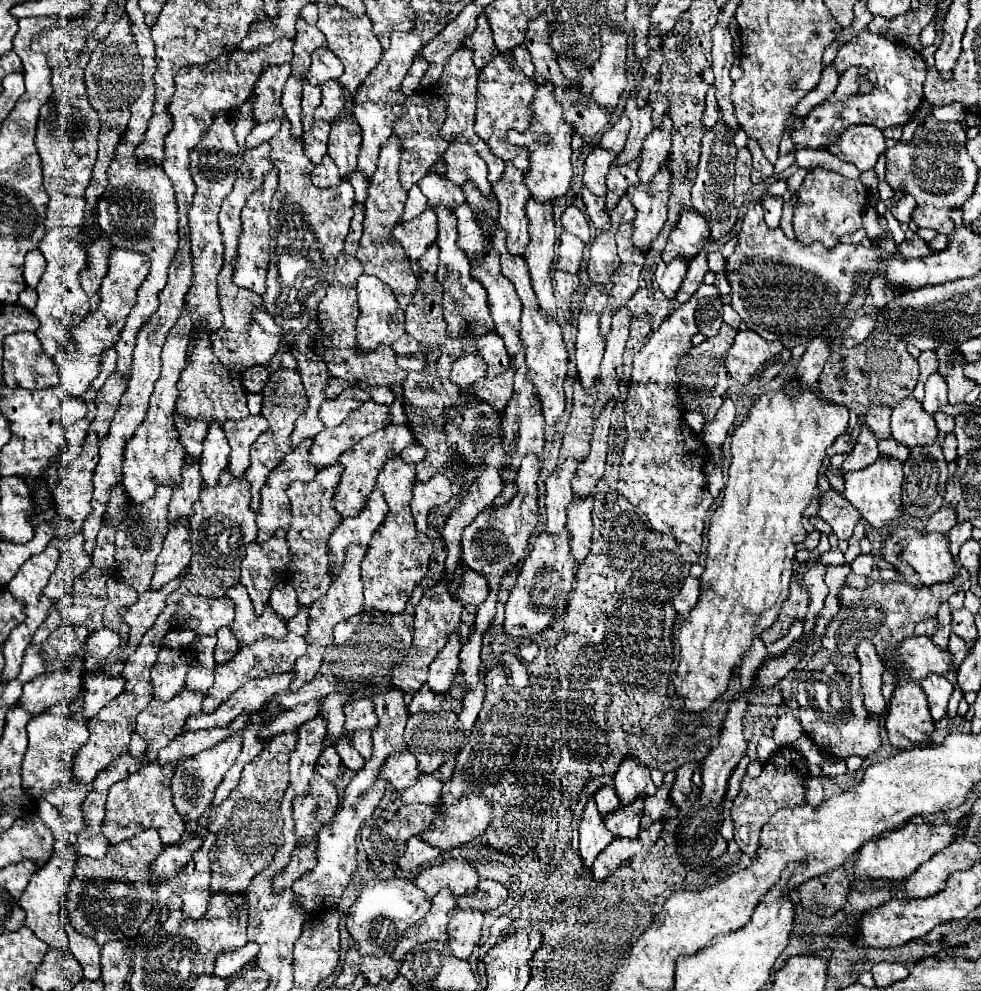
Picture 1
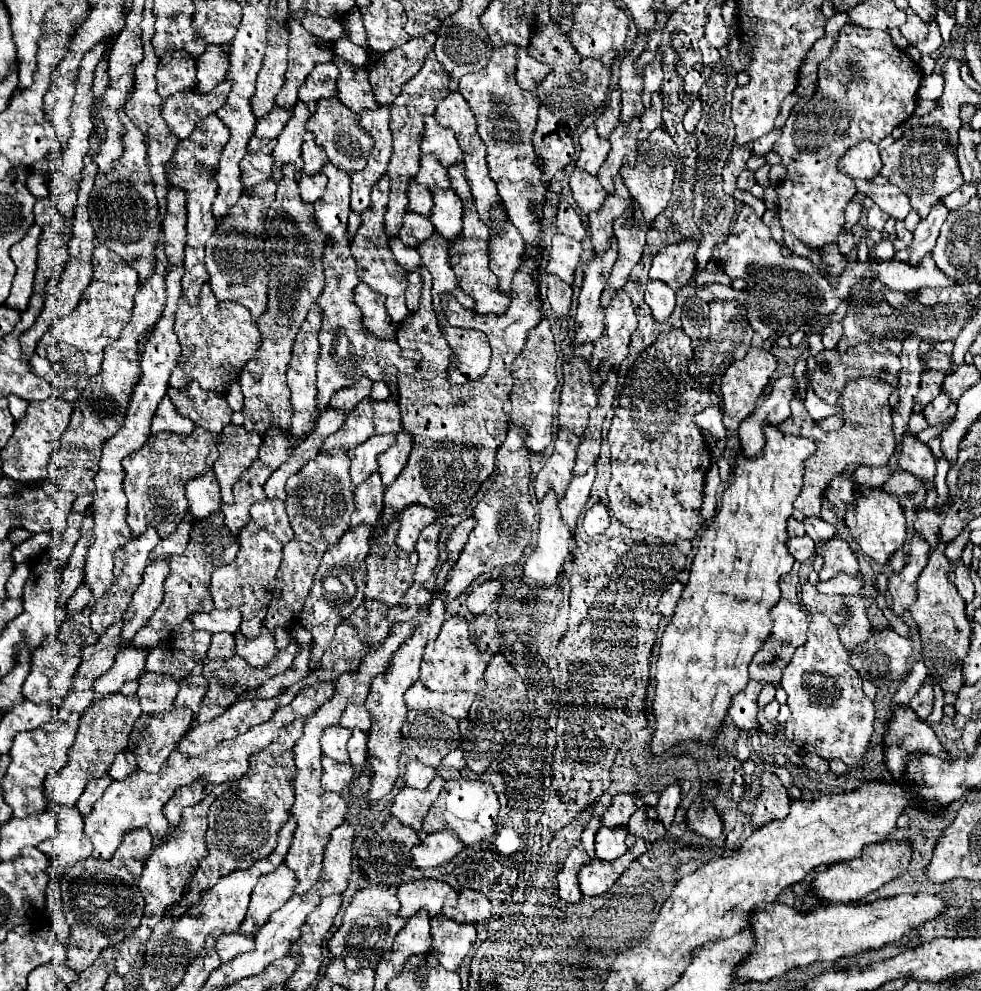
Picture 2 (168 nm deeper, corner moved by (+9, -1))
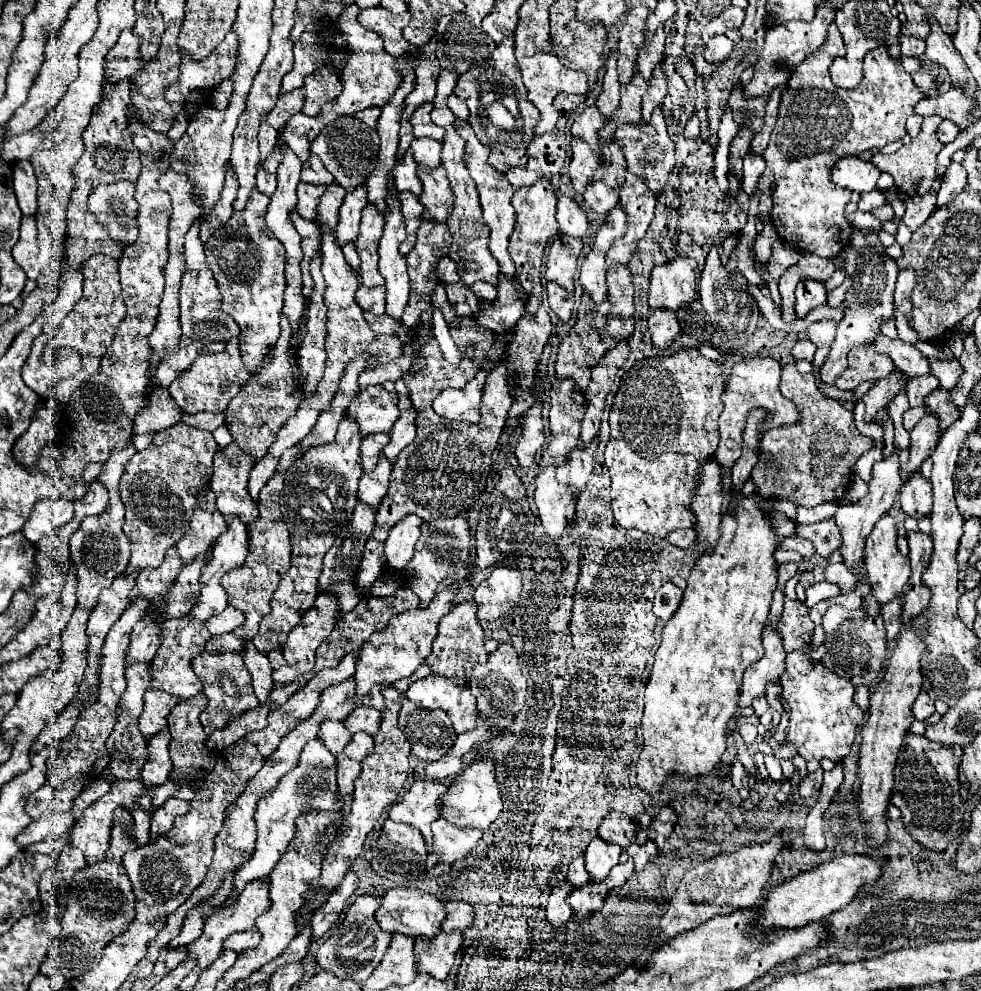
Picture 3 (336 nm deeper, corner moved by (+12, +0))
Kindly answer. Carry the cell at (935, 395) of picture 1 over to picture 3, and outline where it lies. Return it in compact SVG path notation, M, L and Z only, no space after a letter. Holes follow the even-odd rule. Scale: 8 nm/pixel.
M925 374L925 376L915 376L909 380L905 392L907 392L907 398L909 398L909 406L923 406L927 396L939 386L939 380L931 374Z

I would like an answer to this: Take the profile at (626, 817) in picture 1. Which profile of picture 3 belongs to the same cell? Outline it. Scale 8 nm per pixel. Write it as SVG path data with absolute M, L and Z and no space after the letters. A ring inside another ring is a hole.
M593 838L585 850L585 870L589 874L589 882L603 882L609 870L619 862L621 848L615 844L605 844L601 838Z

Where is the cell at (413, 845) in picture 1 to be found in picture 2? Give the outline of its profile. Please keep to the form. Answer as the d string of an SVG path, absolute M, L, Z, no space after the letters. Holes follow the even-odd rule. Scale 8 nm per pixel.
M440 831L440 833L426 835L412 849L412 859L418 869L428 869L428 867L438 867L442 863L448 863L462 849L464 849L464 843L454 833Z

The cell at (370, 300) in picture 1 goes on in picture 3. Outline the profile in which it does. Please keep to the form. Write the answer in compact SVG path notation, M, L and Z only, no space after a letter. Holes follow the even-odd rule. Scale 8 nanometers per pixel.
M361 284L355 294L355 300L363 310L367 310L375 316L381 316L385 312L385 286L367 288Z

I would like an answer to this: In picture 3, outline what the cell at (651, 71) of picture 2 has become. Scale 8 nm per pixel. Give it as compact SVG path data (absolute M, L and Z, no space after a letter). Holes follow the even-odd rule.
M657 28L653 38L645 38L645 42L639 50L639 58L637 58L637 68L641 70L641 76L645 80L649 80L651 72L661 64L663 44L665 44L665 34L661 28Z

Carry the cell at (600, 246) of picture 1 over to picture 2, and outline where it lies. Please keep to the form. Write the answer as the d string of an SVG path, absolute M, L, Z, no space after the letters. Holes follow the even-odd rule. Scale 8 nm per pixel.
M608 195L604 201L604 209L600 213L590 213L588 215L588 225L590 225L590 237L592 237L592 247L594 255L604 255L610 247L612 241L612 221L622 215L620 211L620 197Z

